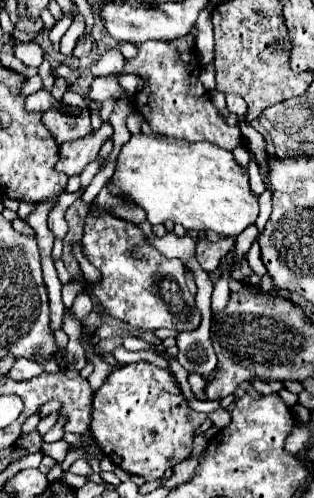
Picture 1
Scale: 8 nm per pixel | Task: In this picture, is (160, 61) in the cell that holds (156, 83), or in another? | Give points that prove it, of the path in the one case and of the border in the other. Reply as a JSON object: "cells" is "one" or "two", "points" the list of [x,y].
{"cells":"one","points":[[154,69]]}

